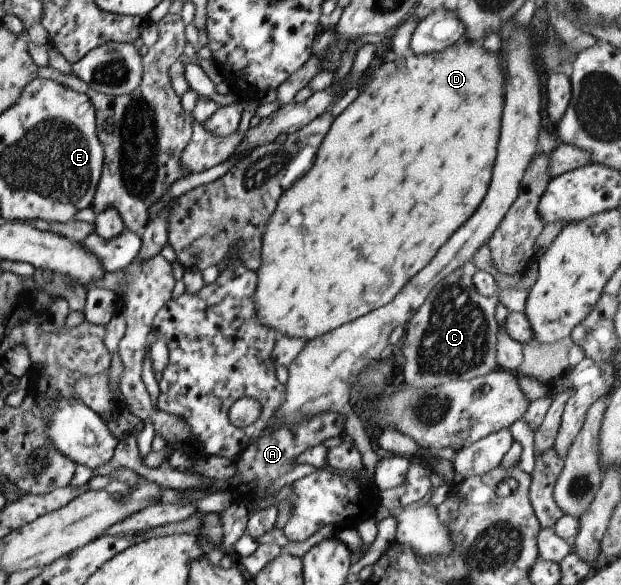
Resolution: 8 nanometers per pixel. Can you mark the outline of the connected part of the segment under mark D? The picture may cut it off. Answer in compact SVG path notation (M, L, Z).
M463 38L438 53L409 53L403 59L387 58L373 70L368 79L355 99L332 120L318 146L311 168L278 198L260 238L260 265L256 270L257 284L254 292L256 317L263 326L291 338L302 338L305 342L330 333L338 326L363 316L365 312L387 304L399 292L399 288L415 272L419 272L435 256L443 242L474 213L486 193L491 176L503 108L503 72L497 54L485 52L480 42Z

